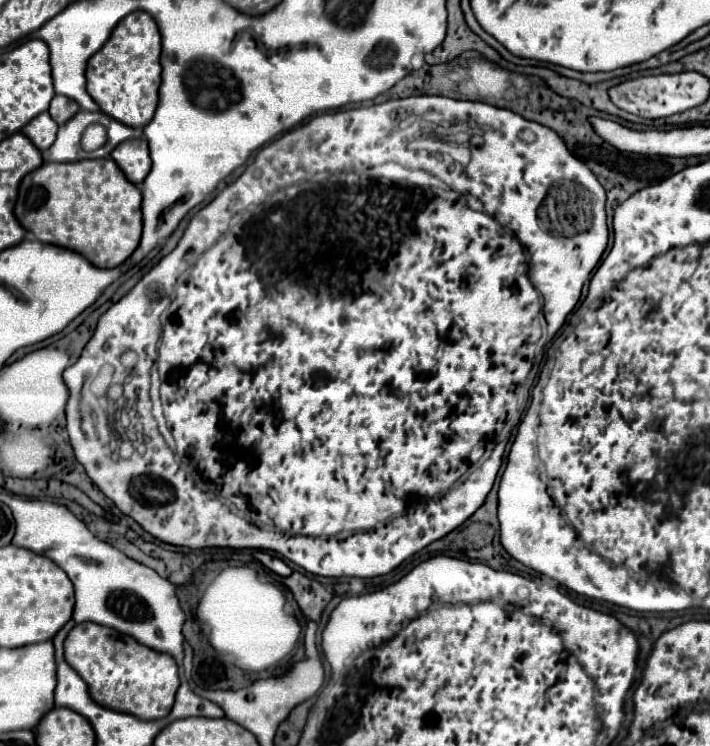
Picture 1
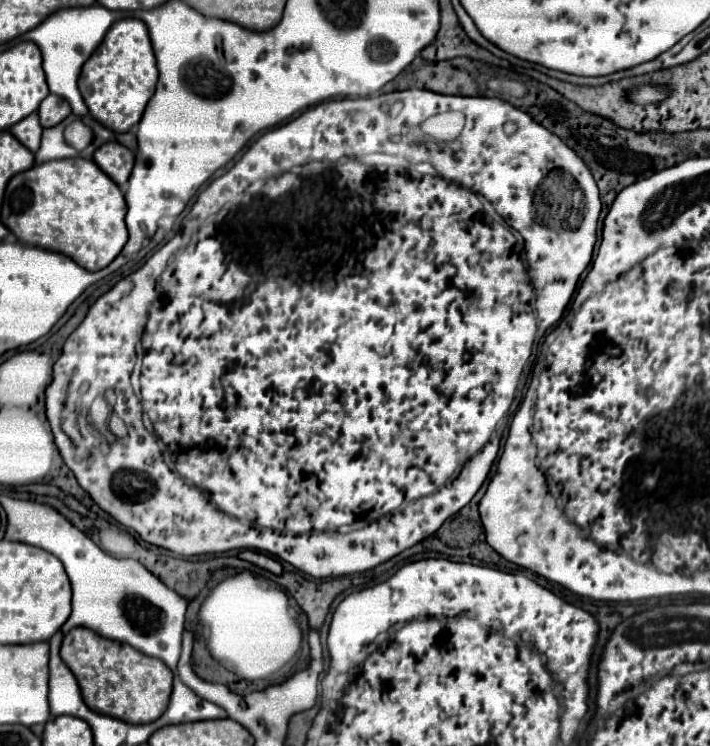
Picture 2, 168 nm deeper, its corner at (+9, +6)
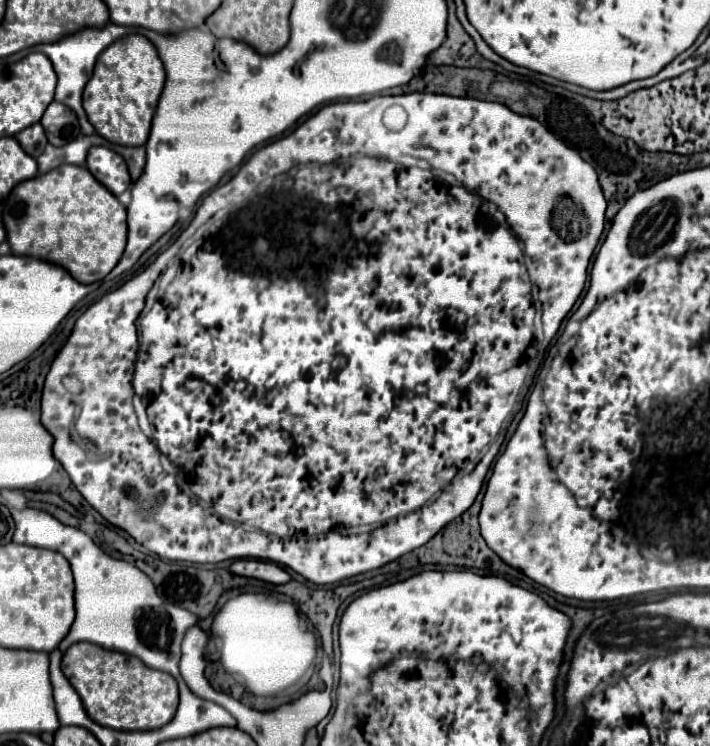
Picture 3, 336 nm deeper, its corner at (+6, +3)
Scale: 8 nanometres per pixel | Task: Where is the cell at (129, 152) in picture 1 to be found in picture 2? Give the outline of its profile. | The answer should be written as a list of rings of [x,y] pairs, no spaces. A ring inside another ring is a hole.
[[[104,143],[94,153],[94,163],[118,183],[118,187],[124,187],[128,183],[128,177],[134,167],[134,153],[126,149],[120,143]]]

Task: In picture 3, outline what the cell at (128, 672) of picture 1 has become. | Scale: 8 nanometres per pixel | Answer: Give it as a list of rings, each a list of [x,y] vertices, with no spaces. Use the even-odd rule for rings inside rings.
[[[75,642],[63,654],[63,674],[69,678],[91,720],[115,730],[153,730],[165,726],[179,704],[177,680],[145,666],[139,658],[105,650],[97,644]]]

